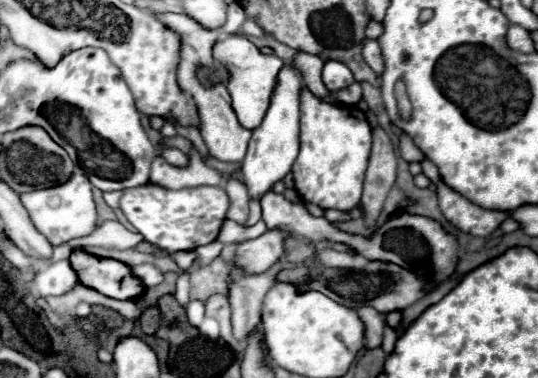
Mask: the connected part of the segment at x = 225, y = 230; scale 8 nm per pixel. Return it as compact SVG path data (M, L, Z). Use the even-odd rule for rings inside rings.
M226 219L226 225L222 225L222 233L218 235L218 241L222 243L242 243L248 239L256 239L266 231L264 221L258 221L254 227L248 225L234 225L234 221Z

